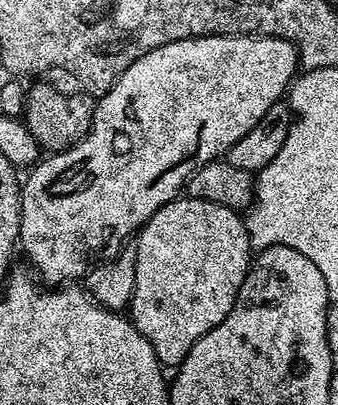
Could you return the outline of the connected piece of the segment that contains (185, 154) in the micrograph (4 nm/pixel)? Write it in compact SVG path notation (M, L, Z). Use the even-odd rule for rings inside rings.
M206 36L205 38L187 38L178 40L174 44L166 44L162 48L154 48L146 52L146 56L138 56L130 68L118 76L118 80L107 92L99 95L96 102L96 110L92 114L92 127L88 129L88 135L78 144L74 144L68 150L49 153L41 157L35 166L27 171L28 179L23 179L20 187L20 240L19 249L24 250L27 265L38 275L41 283L56 288L61 284L72 284L75 280L83 279L84 275L92 269L94 263L107 262L109 258L115 258L126 243L168 202L173 202L177 196L187 187L192 173L202 168L208 162L223 159L233 144L242 140L274 103L285 97L286 91L291 87L298 74L298 59L296 49L292 42L281 38L235 38L234 36Z

